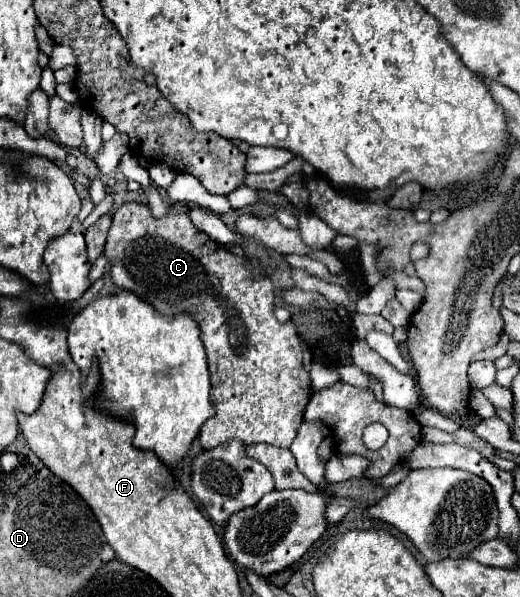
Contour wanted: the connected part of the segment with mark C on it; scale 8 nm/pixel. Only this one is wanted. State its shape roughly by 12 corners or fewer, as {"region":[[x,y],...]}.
{"region":[[126,202],[118,288],[202,330],[216,414],[200,430],[288,448],[312,352],[270,278],[190,208]]}

